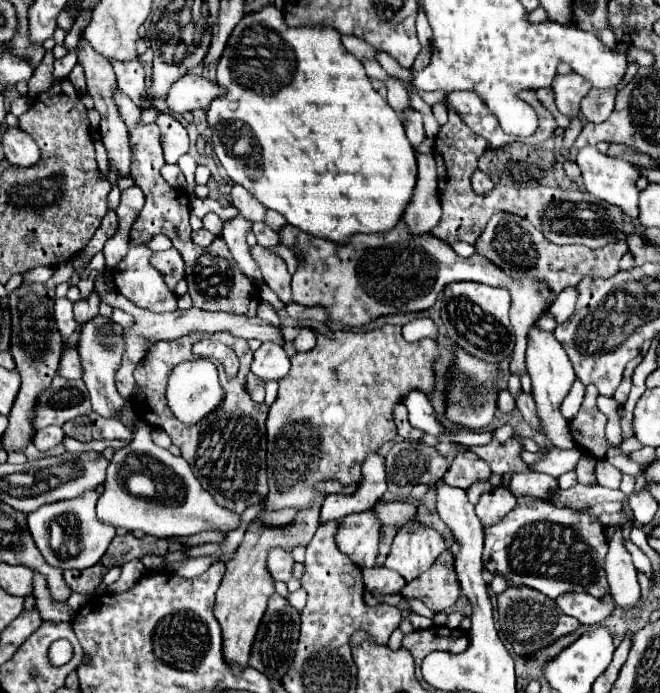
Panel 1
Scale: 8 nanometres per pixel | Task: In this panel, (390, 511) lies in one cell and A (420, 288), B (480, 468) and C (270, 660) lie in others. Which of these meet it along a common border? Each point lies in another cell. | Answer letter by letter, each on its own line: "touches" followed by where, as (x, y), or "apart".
A: apart
B: apart
C: apart

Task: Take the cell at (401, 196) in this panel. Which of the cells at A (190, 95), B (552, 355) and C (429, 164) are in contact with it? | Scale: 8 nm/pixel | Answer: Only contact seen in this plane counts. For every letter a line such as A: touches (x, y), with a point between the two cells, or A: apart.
A: touches (216, 96)
B: apart
C: touches (414, 185)

